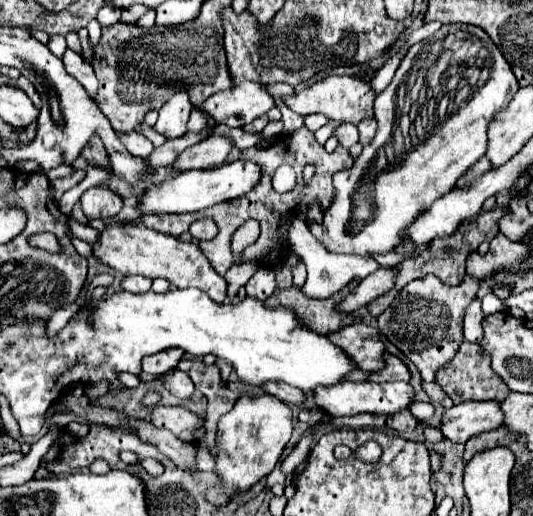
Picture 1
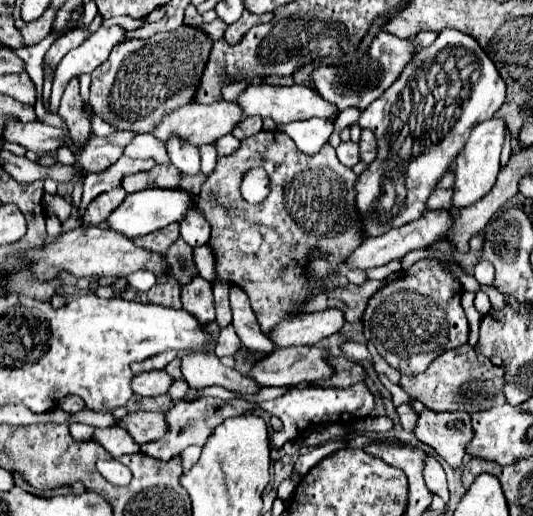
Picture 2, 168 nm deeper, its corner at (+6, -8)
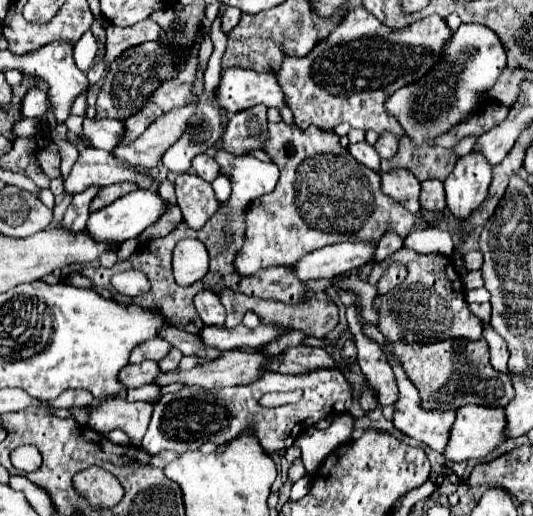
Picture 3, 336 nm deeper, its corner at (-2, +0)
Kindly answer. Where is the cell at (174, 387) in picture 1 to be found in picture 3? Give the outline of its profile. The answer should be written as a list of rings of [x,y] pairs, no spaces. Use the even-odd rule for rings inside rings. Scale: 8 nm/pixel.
[[[145,360],[141,364],[127,364],[121,372],[119,372],[119,380],[121,384],[125,384],[125,388],[139,388],[143,384],[151,384],[155,380],[155,376],[159,374],[159,366],[153,360]]]

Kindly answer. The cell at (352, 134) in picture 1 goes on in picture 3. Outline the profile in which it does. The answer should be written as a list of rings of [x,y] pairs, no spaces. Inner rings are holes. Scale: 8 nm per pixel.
[[[359,142],[359,144],[351,144],[351,146],[349,146],[349,152],[351,152],[351,156],[353,156],[357,162],[361,162],[361,164],[365,164],[367,168],[379,172],[379,162],[381,162],[381,158],[379,158],[379,154],[377,154],[377,150],[375,150],[373,146],[369,146],[367,142]]]

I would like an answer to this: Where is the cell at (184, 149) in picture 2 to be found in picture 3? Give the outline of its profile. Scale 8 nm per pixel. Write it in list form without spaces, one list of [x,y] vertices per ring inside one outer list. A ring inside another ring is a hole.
[[[207,154],[195,156],[195,160],[193,160],[193,170],[195,170],[195,174],[197,174],[199,178],[203,178],[205,182],[213,182],[213,180],[217,178],[217,172],[221,172],[219,164],[217,164],[213,158],[209,158]]]

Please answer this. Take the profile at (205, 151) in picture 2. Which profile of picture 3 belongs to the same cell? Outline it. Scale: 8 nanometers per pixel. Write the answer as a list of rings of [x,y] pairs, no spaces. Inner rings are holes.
[[[219,174],[213,182],[213,190],[217,196],[217,202],[223,204],[225,200],[229,200],[229,192],[231,192],[231,182],[225,178],[225,174]]]

